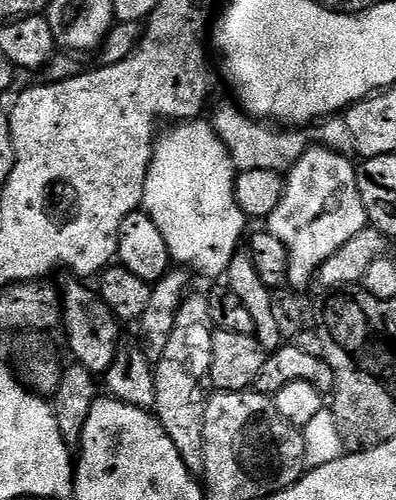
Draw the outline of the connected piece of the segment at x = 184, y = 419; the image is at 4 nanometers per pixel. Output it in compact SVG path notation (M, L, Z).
M189 293L181 302L184 303L176 306L174 332L170 332L166 352L162 352L162 360L154 364L156 375L154 413L162 428L166 428L166 436L174 440L174 448L178 448L182 464L186 464L186 468L193 476L200 476L204 472L204 417L210 397L206 383L210 372L214 327L210 320L210 304L203 293Z

